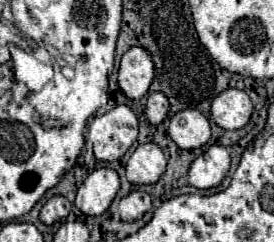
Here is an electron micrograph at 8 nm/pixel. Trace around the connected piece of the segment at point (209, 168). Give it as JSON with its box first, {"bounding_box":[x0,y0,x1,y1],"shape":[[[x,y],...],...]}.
{"bounding_box":[187,145,231,189],"shape":[[[211,145],[191,163],[187,181],[197,189],[217,187],[223,181],[225,173],[229,171],[229,163],[231,163],[229,151],[223,145]]]}

